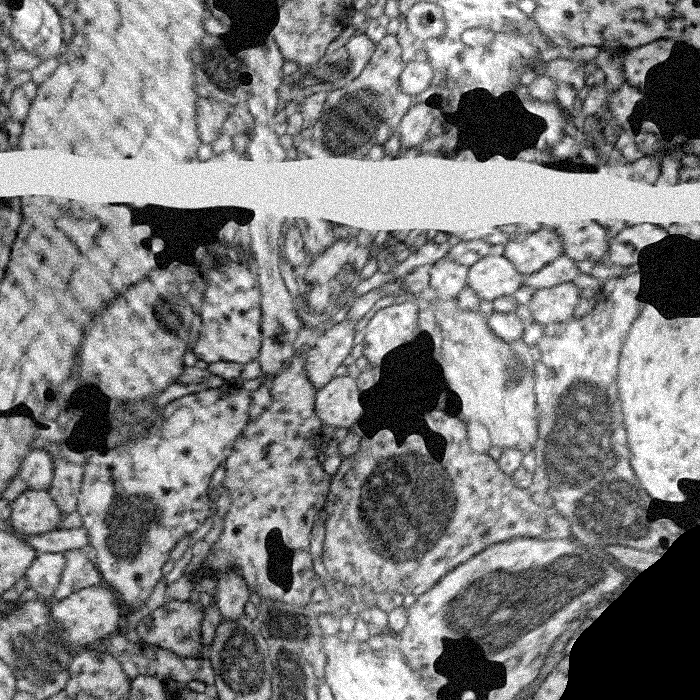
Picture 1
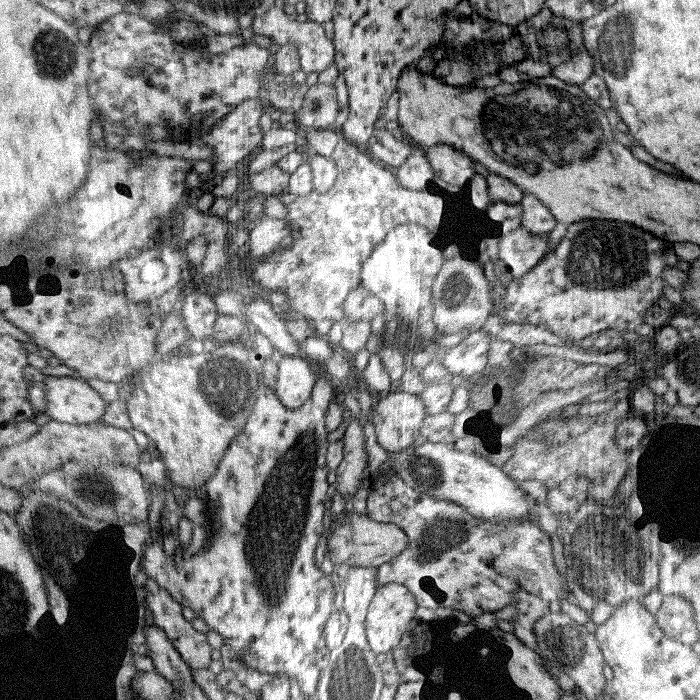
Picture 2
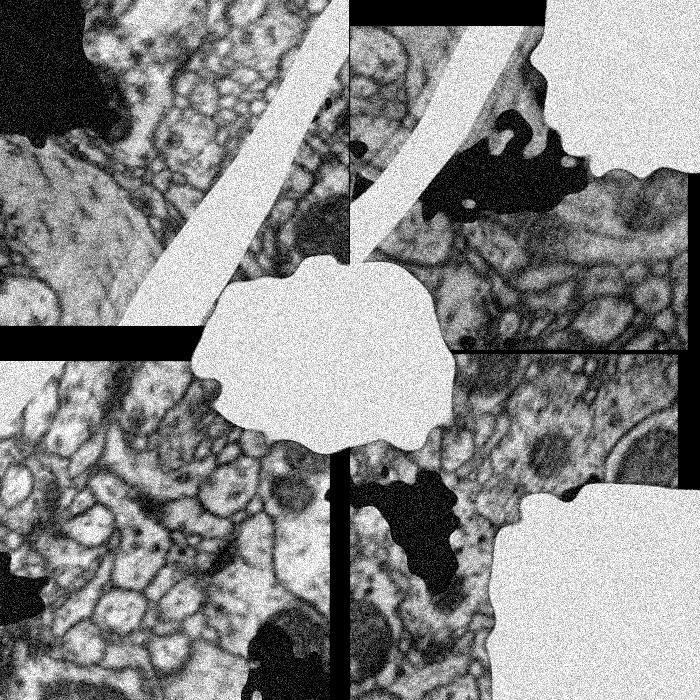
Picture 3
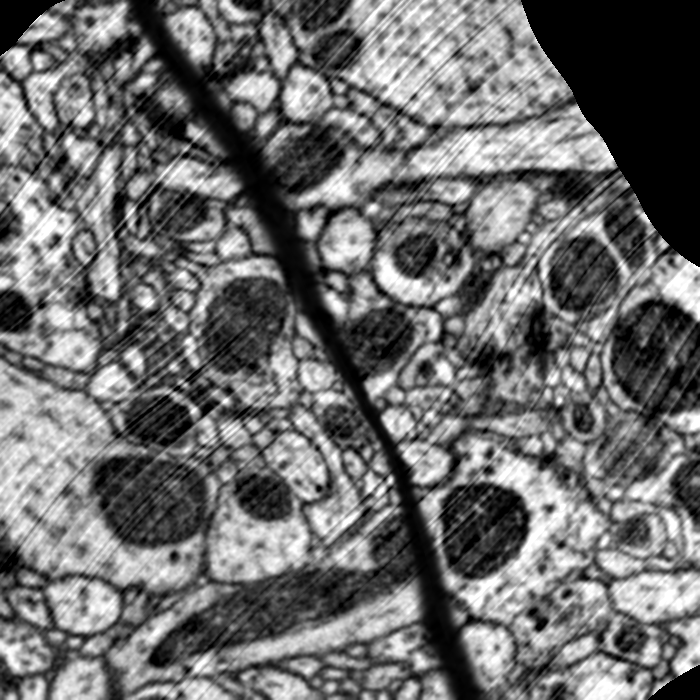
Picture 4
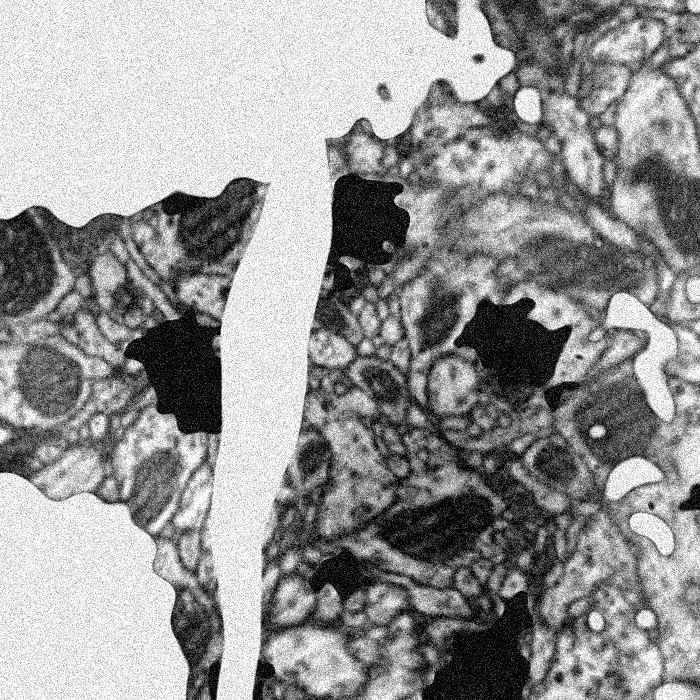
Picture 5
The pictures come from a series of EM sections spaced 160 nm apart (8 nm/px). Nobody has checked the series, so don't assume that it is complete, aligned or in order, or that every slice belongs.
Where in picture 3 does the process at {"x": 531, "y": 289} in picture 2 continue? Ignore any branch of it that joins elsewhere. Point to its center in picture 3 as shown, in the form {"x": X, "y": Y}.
{"x": 168, "y": 651}

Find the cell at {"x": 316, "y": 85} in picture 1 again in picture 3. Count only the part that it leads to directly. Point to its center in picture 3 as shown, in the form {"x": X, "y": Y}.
{"x": 295, "y": 180}

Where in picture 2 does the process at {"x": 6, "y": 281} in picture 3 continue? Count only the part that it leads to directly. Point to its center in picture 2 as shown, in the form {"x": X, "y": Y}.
{"x": 72, "y": 401}

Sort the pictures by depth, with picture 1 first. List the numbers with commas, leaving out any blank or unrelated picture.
1, 3, 4, 5, 2

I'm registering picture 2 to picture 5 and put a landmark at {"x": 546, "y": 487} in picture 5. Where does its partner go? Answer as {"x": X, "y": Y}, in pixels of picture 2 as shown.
{"x": 198, "y": 276}

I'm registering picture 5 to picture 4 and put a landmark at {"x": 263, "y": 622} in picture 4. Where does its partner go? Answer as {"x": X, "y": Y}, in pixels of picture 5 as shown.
{"x": 564, "y": 250}

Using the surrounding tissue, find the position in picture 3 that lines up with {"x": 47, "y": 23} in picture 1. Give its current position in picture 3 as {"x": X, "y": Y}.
{"x": 26, "y": 286}

